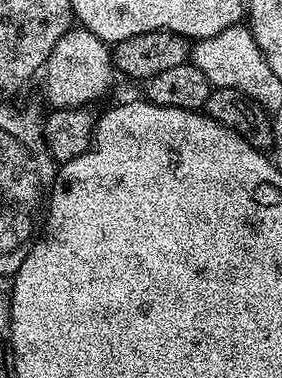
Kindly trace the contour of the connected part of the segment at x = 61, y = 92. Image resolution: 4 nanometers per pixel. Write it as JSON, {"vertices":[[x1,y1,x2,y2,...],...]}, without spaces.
{"vertices":[[81,26,71,27,63,38,56,42,52,54,46,60,44,77,46,76,46,94,53,109,79,108,92,104,92,100,102,97,108,90,114,75,113,59,106,42,96,38,91,31]]}

